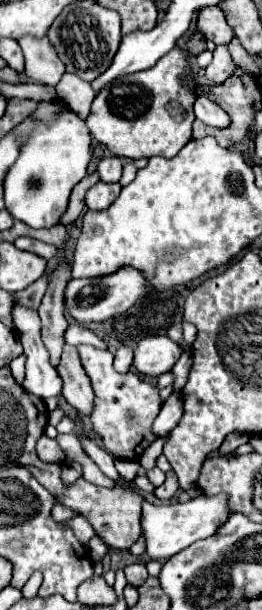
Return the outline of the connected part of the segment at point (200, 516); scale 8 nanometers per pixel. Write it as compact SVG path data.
M216 494L216 496L198 496L188 502L172 502L154 506L150 502L142 504L142 530L146 536L146 554L154 560L168 560L180 550L188 548L196 540L208 538L216 534L216 530L226 524L230 518L230 506L228 506L228 494Z

